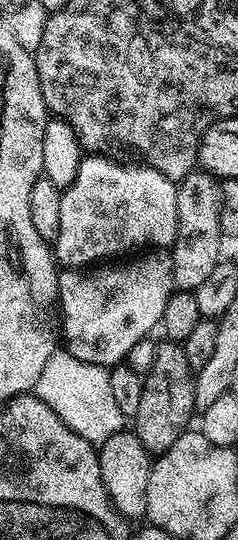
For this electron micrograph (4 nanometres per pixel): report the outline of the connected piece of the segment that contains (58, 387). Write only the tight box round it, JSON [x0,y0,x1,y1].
[33,350,124,446]

